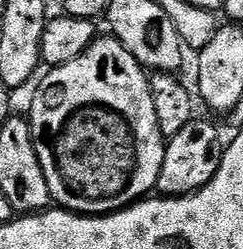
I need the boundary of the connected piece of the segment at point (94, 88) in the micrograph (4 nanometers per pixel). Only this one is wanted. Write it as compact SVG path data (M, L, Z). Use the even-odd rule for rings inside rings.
M99 36L76 59L43 72L30 101L30 141L55 206L79 215L105 215L141 201L157 186L166 141L156 123L147 70L113 36Z

